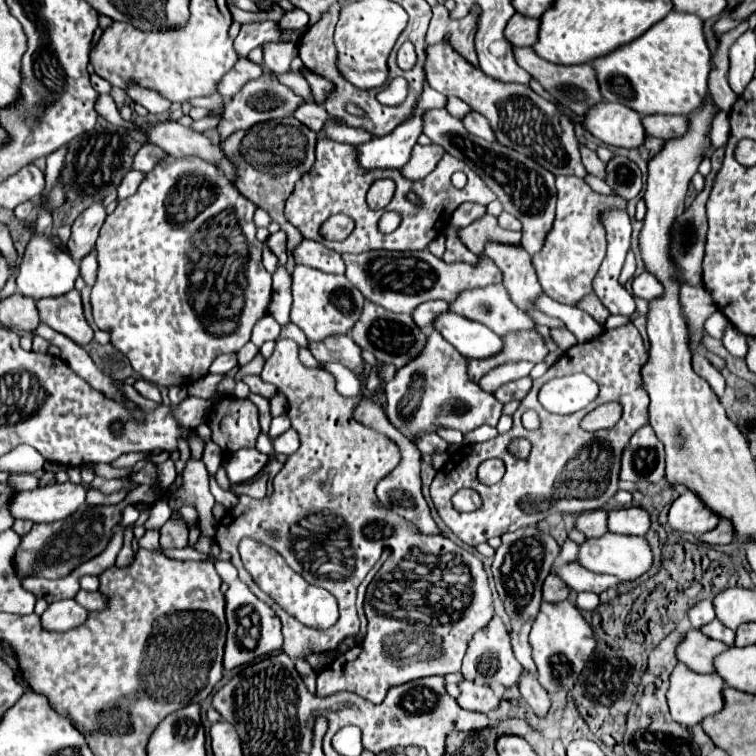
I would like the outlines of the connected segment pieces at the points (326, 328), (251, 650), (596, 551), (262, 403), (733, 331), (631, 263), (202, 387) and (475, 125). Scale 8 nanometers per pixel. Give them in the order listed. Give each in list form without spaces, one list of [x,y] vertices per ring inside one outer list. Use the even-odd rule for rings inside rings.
[[[295,265],[293,269],[293,309],[291,309],[291,321],[301,327],[301,331],[307,335],[309,341],[321,341],[331,335],[347,335],[349,327],[357,323],[361,315],[361,307],[365,305],[363,295],[345,279],[345,275],[329,275],[313,267]]]
[[[217,561],[215,563],[217,573],[221,575],[221,579],[225,583],[229,583],[229,591],[225,593],[225,601],[227,601],[227,645],[225,645],[225,659],[223,659],[223,667],[227,671],[235,669],[235,667],[243,667],[253,663],[257,657],[267,655],[271,651],[279,651],[283,647],[283,635],[281,635],[281,621],[277,619],[277,615],[273,613],[271,607],[267,607],[263,601],[259,601],[245,583],[239,581],[237,570],[229,561]]]
[[[607,533],[607,535],[597,537],[597,539],[587,539],[579,547],[579,563],[583,563],[583,567],[587,567],[589,571],[595,571],[595,573],[615,575],[621,581],[635,581],[651,569],[653,553],[651,553],[651,547],[649,547],[645,537]]]
[[[250,393],[248,399],[257,405],[257,409],[259,409],[259,415],[261,415],[261,431],[263,433],[268,433],[270,425],[271,425],[271,417],[270,415],[270,404],[269,401],[261,397],[261,395],[255,395],[255,393]]]
[[[731,323],[727,325],[723,337],[721,337],[721,343],[723,347],[735,355],[735,357],[745,357],[747,355],[747,341],[745,341],[745,335],[741,331],[737,331],[737,327],[733,327]]]
[[[629,250],[619,276],[619,283],[621,285],[625,285],[625,283],[628,280],[634,277],[635,270],[636,270],[636,257],[633,251]]]
[[[207,374],[188,385],[188,394],[209,400],[218,390],[218,384],[225,378],[225,374]]]
[[[471,111],[471,113],[467,113],[461,121],[463,121],[463,125],[467,127],[467,131],[471,131],[473,135],[483,137],[483,139],[489,139],[489,141],[495,141],[495,139],[493,139],[493,131],[491,131],[491,127],[489,127],[489,121],[485,121],[483,115]]]

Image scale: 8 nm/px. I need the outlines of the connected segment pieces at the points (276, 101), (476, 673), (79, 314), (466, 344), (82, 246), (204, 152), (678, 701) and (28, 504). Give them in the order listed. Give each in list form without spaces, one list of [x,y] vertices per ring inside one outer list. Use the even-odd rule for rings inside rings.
[[[263,73],[259,79],[249,81],[223,109],[223,117],[217,125],[219,137],[221,141],[225,141],[229,135],[233,135],[239,129],[249,129],[255,123],[261,121],[269,121],[269,119],[277,119],[277,117],[285,117],[291,115],[299,105],[303,103],[303,99],[299,95],[295,95],[289,87],[281,85],[271,73]]]
[[[495,615],[487,627],[483,627],[481,631],[477,631],[473,635],[473,639],[469,641],[469,649],[465,653],[463,659],[463,677],[467,681],[479,683],[479,685],[491,685],[491,683],[501,683],[503,687],[511,687],[517,683],[517,675],[521,675],[523,667],[517,663],[513,651],[511,651],[511,643],[509,643],[509,631],[505,629],[503,621]]]
[[[73,289],[67,295],[61,295],[61,297],[41,299],[41,301],[37,301],[37,309],[39,309],[41,321],[45,325],[67,335],[77,345],[85,347],[93,341],[93,329],[83,315],[79,291]]]
[[[441,313],[433,327],[467,359],[489,359],[503,351],[503,339],[495,335],[489,327],[465,319],[457,313]]]
[[[97,201],[93,203],[91,207],[87,207],[73,223],[73,233],[67,241],[67,249],[69,249],[69,255],[79,261],[83,259],[87,253],[91,253],[91,249],[95,247],[95,239],[99,235],[99,229],[101,225],[105,223],[105,217],[107,217],[107,211],[105,211],[105,205],[103,201]]]
[[[147,123],[141,129],[147,133],[151,143],[165,149],[171,157],[201,157],[217,165],[231,183],[237,181],[237,167],[221,151],[221,145],[213,143],[207,135],[197,133],[191,127],[183,127],[179,123]]]
[[[679,663],[671,673],[671,687],[667,691],[673,719],[693,727],[705,717],[719,713],[723,709],[723,687],[725,681],[717,673],[695,673],[685,663]]]
[[[61,483],[47,485],[33,491],[17,491],[9,499],[9,513],[15,519],[29,519],[33,523],[53,523],[67,519],[85,503],[87,489],[83,485]]]

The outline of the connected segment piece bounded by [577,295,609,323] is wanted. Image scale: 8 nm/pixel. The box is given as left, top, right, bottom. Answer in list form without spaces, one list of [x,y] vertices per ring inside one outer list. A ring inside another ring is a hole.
[[[589,295],[589,299],[583,299],[581,305],[577,305],[577,307],[583,309],[583,311],[587,311],[589,315],[593,315],[599,323],[605,323],[605,319],[609,317],[607,307],[597,299],[597,295]]]

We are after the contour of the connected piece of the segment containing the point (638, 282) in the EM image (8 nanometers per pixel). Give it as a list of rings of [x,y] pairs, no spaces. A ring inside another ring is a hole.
[[[643,271],[641,275],[637,275],[633,279],[633,295],[641,297],[641,299],[653,299],[653,297],[661,295],[661,283],[657,283],[657,279],[653,279],[653,275]]]

